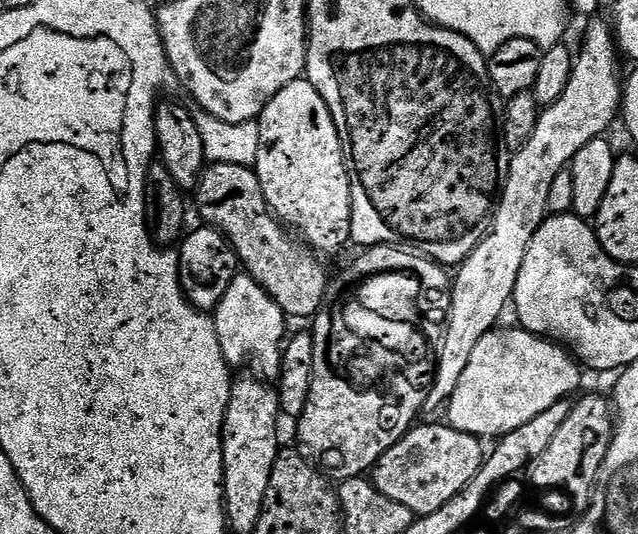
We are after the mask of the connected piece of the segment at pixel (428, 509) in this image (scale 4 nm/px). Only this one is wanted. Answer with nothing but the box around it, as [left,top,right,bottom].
[372,424,484,516]

